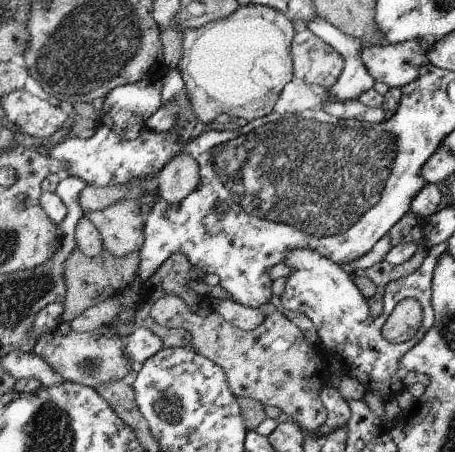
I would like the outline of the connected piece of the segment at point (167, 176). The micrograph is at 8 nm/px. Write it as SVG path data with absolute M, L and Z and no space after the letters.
M180 154L166 161L158 175L158 187L155 189L160 198L168 203L177 203L190 196L199 183L199 166L188 154Z

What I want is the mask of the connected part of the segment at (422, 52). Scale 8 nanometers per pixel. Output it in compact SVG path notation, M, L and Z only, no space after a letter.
M409 40L384 46L365 45L362 48L362 64L376 83L401 88L416 80L433 44L426 40Z

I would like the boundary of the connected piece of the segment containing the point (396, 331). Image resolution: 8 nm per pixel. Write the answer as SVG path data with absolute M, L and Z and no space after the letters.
M405 296L388 316L388 320L381 330L382 336L388 342L406 342L410 338L414 338L414 334L418 332L422 316L420 302Z

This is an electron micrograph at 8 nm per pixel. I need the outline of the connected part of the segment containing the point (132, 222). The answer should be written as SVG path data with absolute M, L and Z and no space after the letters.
M118 200L102 211L84 213L100 232L106 249L120 258L132 252L140 252L144 244L145 214L134 200Z

